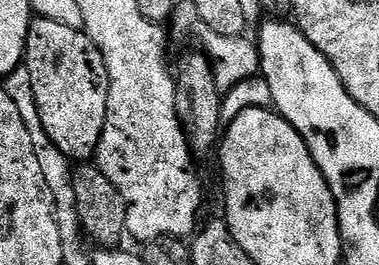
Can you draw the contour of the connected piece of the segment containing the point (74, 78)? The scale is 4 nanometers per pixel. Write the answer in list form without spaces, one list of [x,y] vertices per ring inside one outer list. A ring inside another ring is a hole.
[[[37,17],[29,22],[23,68],[31,71],[31,91],[35,91],[35,107],[39,107],[39,119],[51,143],[55,143],[55,147],[59,147],[59,151],[64,157],[68,157],[70,162],[88,162],[97,152],[107,119],[109,76],[107,63],[103,63],[99,47],[95,47],[91,38],[80,29],[63,27],[63,23]]]

